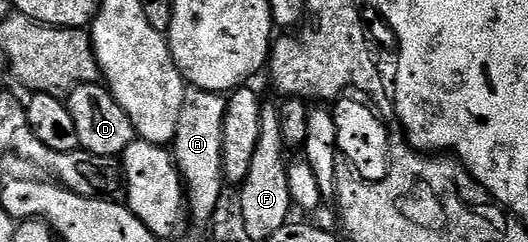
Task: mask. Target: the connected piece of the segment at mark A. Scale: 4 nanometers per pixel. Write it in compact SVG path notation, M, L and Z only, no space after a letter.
M189 87L183 97L183 109L179 113L179 129L171 144L173 160L185 184L187 211L197 223L209 223L221 203L221 190L227 187L223 173L223 117L224 94L198 87Z

